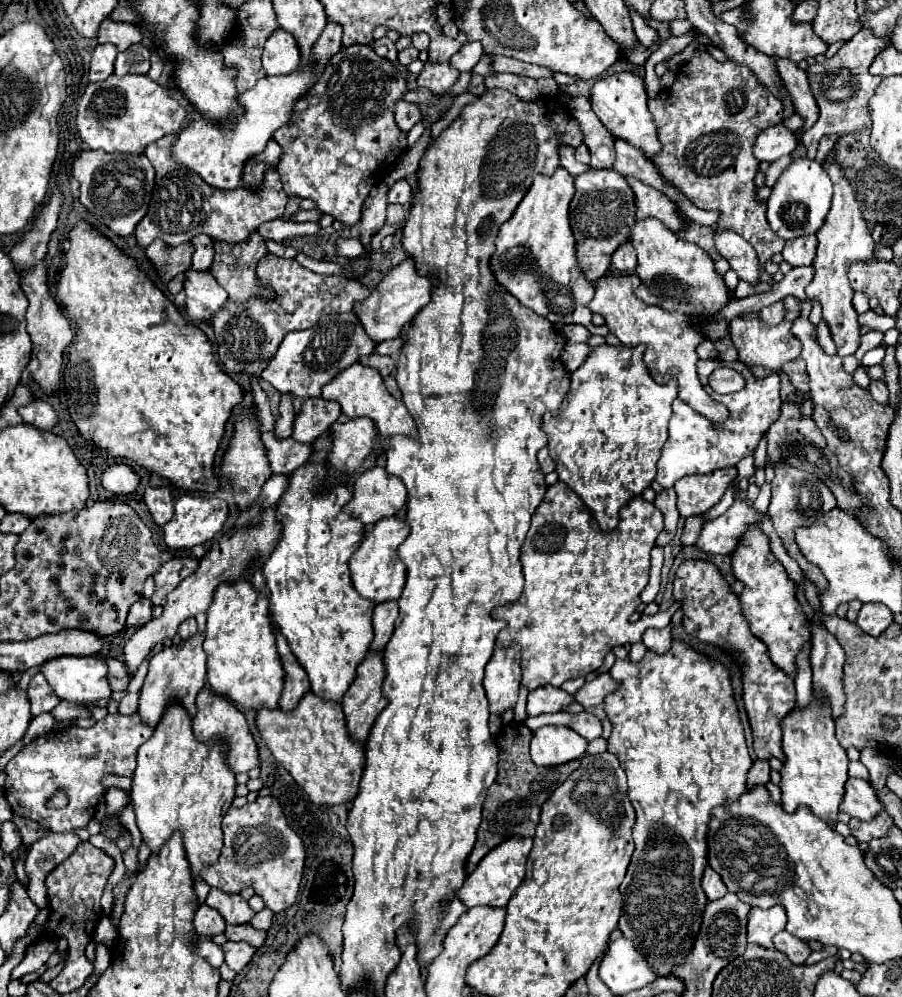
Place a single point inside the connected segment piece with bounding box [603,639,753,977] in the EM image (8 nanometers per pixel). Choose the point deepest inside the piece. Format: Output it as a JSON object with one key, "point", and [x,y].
{"point":[676,730]}

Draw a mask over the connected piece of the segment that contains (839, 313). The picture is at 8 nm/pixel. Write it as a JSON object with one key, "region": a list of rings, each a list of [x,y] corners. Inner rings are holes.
{"region":[[[835,149],[829,151],[827,159],[823,161],[823,167],[833,181],[833,203],[831,203],[831,211],[827,213],[823,227],[819,227],[817,231],[817,253],[815,253],[815,263],[813,263],[815,275],[813,275],[813,281],[807,285],[807,295],[821,301],[823,319],[829,323],[829,329],[837,347],[837,355],[845,357],[845,355],[853,355],[859,347],[859,323],[857,323],[857,313],[851,305],[853,289],[847,279],[847,269],[853,261],[871,259],[875,243],[871,239],[871,229],[867,221],[863,219],[861,209],[857,205],[855,191],[851,189],[847,177],[843,175],[841,165],[835,161]]]}

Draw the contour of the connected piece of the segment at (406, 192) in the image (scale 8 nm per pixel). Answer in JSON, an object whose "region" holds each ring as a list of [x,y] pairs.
{"region":[[[405,179],[397,181],[391,189],[389,189],[389,195],[387,195],[389,203],[399,203],[399,205],[407,205],[411,201],[411,187]]]}

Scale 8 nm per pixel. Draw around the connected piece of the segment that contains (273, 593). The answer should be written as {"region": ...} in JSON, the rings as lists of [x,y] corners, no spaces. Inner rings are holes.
{"region":[[[319,437],[313,447],[315,453],[311,455],[311,461],[289,475],[289,489],[285,491],[277,507],[277,515],[283,523],[283,535],[275,551],[263,565],[263,575],[269,589],[269,611],[273,625],[287,639],[293,655],[307,671],[311,691],[325,701],[341,701],[357,675],[359,663],[369,653],[367,647],[371,647],[373,635],[371,611],[375,609],[375,603],[363,599],[349,579],[347,561],[351,559],[353,551],[357,551],[363,539],[363,523],[357,523],[357,519],[353,517],[337,515],[341,513],[347,499],[351,499],[351,491],[349,487],[335,487],[335,491],[327,495],[315,493],[315,489],[325,481],[323,477],[327,475],[327,451],[331,447],[331,441],[327,437]]]}

